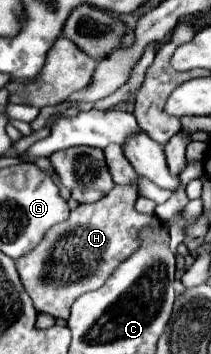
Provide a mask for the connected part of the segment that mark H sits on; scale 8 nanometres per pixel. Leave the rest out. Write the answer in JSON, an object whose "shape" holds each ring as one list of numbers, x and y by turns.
{"shape":[[113,186,113,190,109,190,99,202,79,204,75,210,71,210,69,220,55,224,51,230,47,230,47,234,43,236,39,246,35,246,35,250,31,250,31,254,25,254,23,258,17,260,17,272,21,276,21,282,27,290,27,294,31,296,37,312,67,320,71,304,81,294,101,288,105,284,105,280,113,274,113,270,139,248,139,238,137,238,139,228,155,226,155,224,151,224,151,216,135,212,133,204,135,204,137,196,133,196,133,192,137,192,135,186]]}

